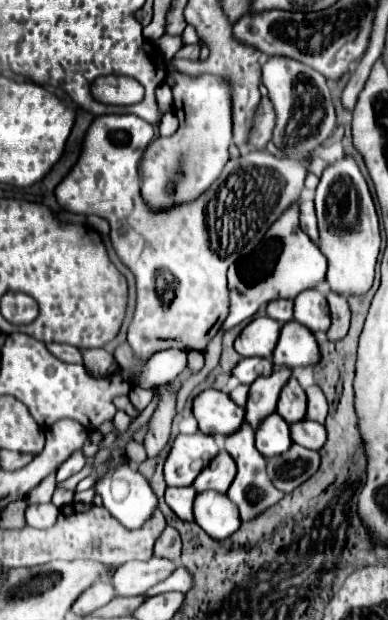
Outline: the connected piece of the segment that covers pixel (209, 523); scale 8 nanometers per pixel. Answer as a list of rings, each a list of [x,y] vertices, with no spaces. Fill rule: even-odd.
[[[198,493],[194,499],[194,521],[214,539],[226,539],[240,527],[238,509],[220,493]]]

